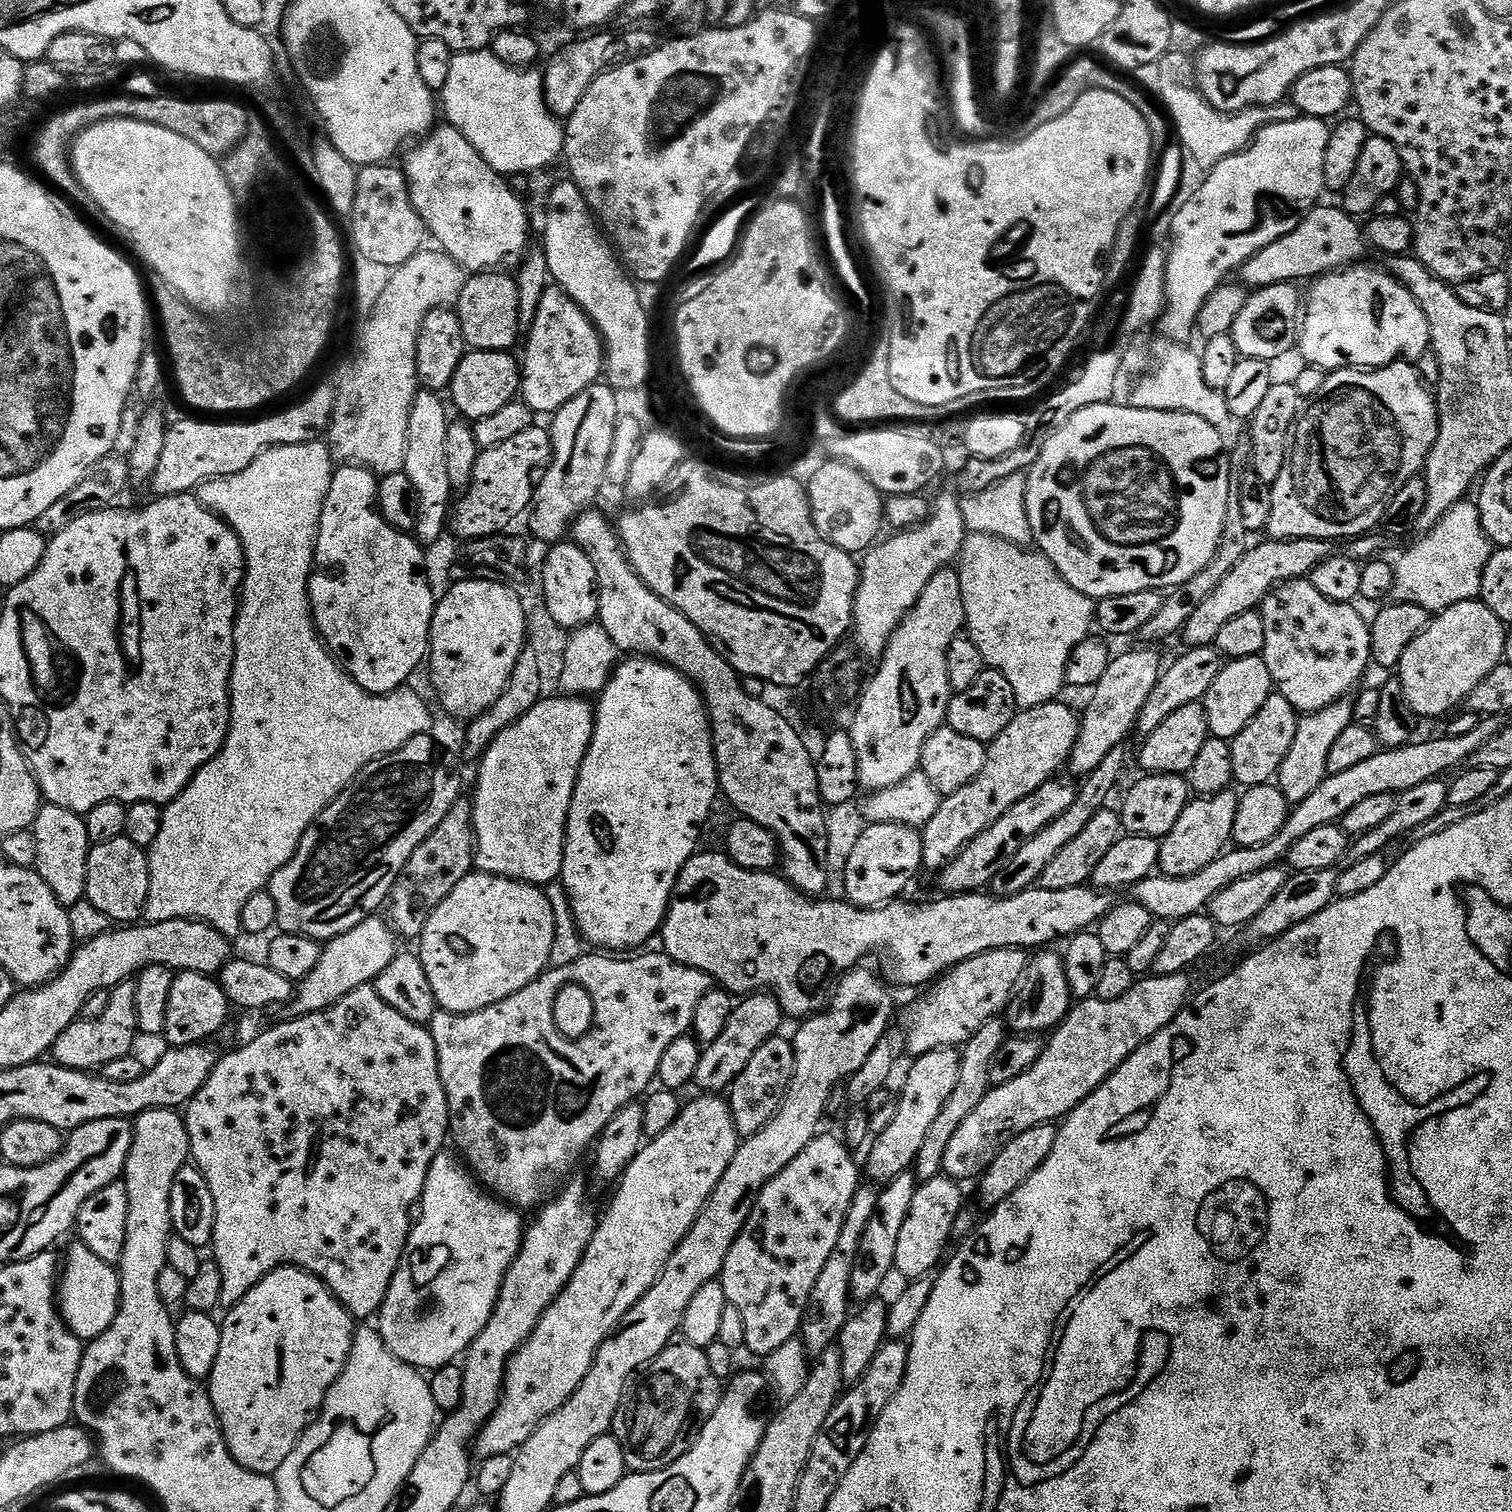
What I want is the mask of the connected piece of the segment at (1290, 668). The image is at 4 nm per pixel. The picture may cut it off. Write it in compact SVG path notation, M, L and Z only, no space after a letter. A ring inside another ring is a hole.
M1305 578L1303 580L1291 580L1285 584L1281 584L1279 588L1275 588L1266 599L1263 604L1260 605L1258 611L1262 622L1266 626L1266 646L1262 653L1266 666L1270 666L1270 674L1272 675L1272 683L1275 691L1282 698L1286 698L1286 702L1290 702L1290 706L1294 706L1297 713L1307 714L1309 712L1317 712L1322 710L1326 706L1330 706L1334 702L1345 699L1349 695L1348 691L1359 682L1364 676L1364 671L1370 668L1372 664L1372 630L1369 621L1364 620L1362 613L1356 609L1355 603L1349 602L1347 604L1339 604L1334 602L1330 598L1326 598L1326 594L1318 594L1316 587L1312 585L1311 579Z

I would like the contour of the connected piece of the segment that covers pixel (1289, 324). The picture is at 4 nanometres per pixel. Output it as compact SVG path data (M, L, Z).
M1279 284L1257 288L1249 295L1231 330L1243 359L1270 361L1297 347L1302 323L1302 292L1298 289L1296 284Z

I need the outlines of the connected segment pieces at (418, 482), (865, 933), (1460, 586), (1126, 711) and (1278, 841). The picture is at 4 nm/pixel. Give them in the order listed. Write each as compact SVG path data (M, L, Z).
M417 391L410 410L410 426L406 430L406 462L403 471L418 490L418 522L414 535L424 546L442 538L449 527L450 513L454 508L454 489L446 467L446 430L450 423L448 412L449 405L441 393Z
M697 851L688 859L676 880L676 889L672 892L668 917L664 919L662 929L663 951L679 964L702 970L729 993L756 994L761 990L771 990L788 1018L807 1018L821 1011L826 1000L820 997L820 991L845 972L852 971L863 961L860 959L871 952L877 952L884 959L884 968L889 976L887 979L893 985L905 984L908 988L916 988L919 984L928 986L956 964L978 954L1003 948L1036 950L1051 945L1048 944L1051 940L1071 938L1078 932L1099 925L1114 903L1107 891L1091 886L1070 890L1046 890L1033 886L1013 896L997 896L977 890L944 894L941 900L932 900L924 905L893 902L880 908L856 908L844 898L828 900L799 892L789 880L775 871L746 870L735 864L723 851L704 851Z
M1465 498L1452 506L1452 509L1434 525L1429 532L1423 533L1404 553L1400 561L1395 561L1394 590L1391 599L1398 604L1422 606L1429 614L1435 614L1454 606L1458 602L1477 599L1482 586L1482 574L1486 570L1486 562L1490 562L1494 545L1484 533L1480 521L1480 510L1471 499Z
M1140 647L1144 648L1137 652L1124 652L1121 656L1119 653L1113 658L1106 674L1102 674L1102 682L1091 689L1092 701L1080 716L1078 742L1074 742L1072 757L1066 765L1073 777L1083 778L1098 770L1098 766L1102 766L1102 758L1106 758L1110 750L1121 747L1128 735L1133 735L1138 714L1142 706L1146 706L1146 698L1150 698L1150 690L1154 690L1162 671L1159 654L1151 652L1148 649L1151 647Z
M1486 716L1480 719L1478 726L1474 726L1474 730L1470 730L1470 734L1440 734L1437 735L1437 740L1420 738L1401 748L1377 750L1374 758L1366 758L1366 762L1345 770L1343 774L1325 776L1318 790L1314 790L1314 794L1302 798L1302 802L1289 811L1288 820L1282 826L1282 830L1278 830L1278 834L1274 834L1274 838L1270 838L1268 844L1257 848L1237 847L1235 850L1225 851L1217 860L1210 862L1210 866L1186 878L1173 878L1163 874L1147 876L1140 884L1135 885L1135 903L1146 906L1148 913L1156 920L1169 922L1192 916L1196 912L1204 912L1214 894L1218 894L1218 890L1226 890L1230 882L1238 882L1238 878L1258 874L1258 870L1273 867L1283 861L1294 842L1298 842L1298 838L1306 838L1306 834L1318 830L1318 826L1337 823L1351 807L1365 798L1371 798L1373 794L1399 794L1411 790L1413 786L1422 786L1422 782L1430 782L1451 773L1454 770L1451 768L1460 763L1463 765L1473 753L1486 742L1490 742L1490 738L1494 738L1494 734L1498 734L1501 727L1501 717Z

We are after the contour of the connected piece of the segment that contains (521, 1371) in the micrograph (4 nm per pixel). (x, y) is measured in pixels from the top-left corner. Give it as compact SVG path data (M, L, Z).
M700 1094L697 1100L689 1104L687 1101L681 1107L670 1130L651 1137L641 1147L640 1153L630 1161L620 1177L620 1189L613 1194L608 1209L599 1217L578 1270L574 1270L570 1282L542 1314L528 1341L508 1359L498 1406L474 1441L474 1452L480 1460L494 1454L515 1453L528 1441L530 1434L534 1434L534 1430L538 1430L538 1426L542 1426L542 1422L546 1422L546 1418L550 1418L550 1414L554 1414L554 1410L563 1406L574 1390L578 1390L602 1342L616 1331L618 1322L646 1295L650 1286L654 1286L666 1262L682 1238L686 1238L690 1226L694 1226L714 1186L718 1186L722 1174L726 1174L726 1166L730 1166L730 1158L734 1158L737 1143L732 1109L728 1107L727 1099L720 1094Z

